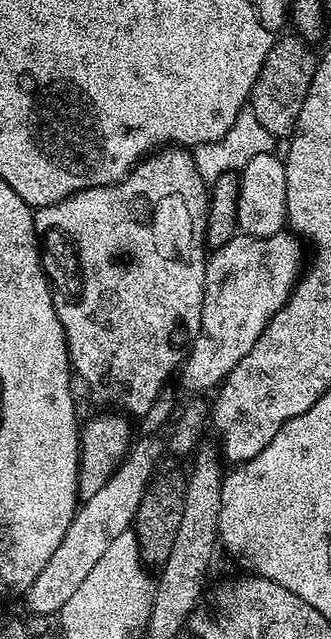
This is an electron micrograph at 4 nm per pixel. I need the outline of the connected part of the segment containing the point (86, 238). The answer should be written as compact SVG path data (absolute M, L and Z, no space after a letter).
M165 146L147 156L117 184L107 184L104 190L84 188L81 192L75 192L73 196L67 196L57 204L51 204L45 208L35 209L34 219L37 233L43 234L57 228L65 232L76 245L76 253L80 259L81 290L80 298L74 306L65 307L61 303L56 304L56 313L64 327L64 337L68 343L68 363L71 371L82 383L88 387L88 392L100 404L112 410L119 410L129 417L144 416L156 404L164 383L173 376L181 367L192 339L198 334L202 322L202 302L204 301L204 266L206 263L206 251L204 252L204 236L208 232L208 198L209 187L201 178L196 169L196 163L192 152L184 146Z

